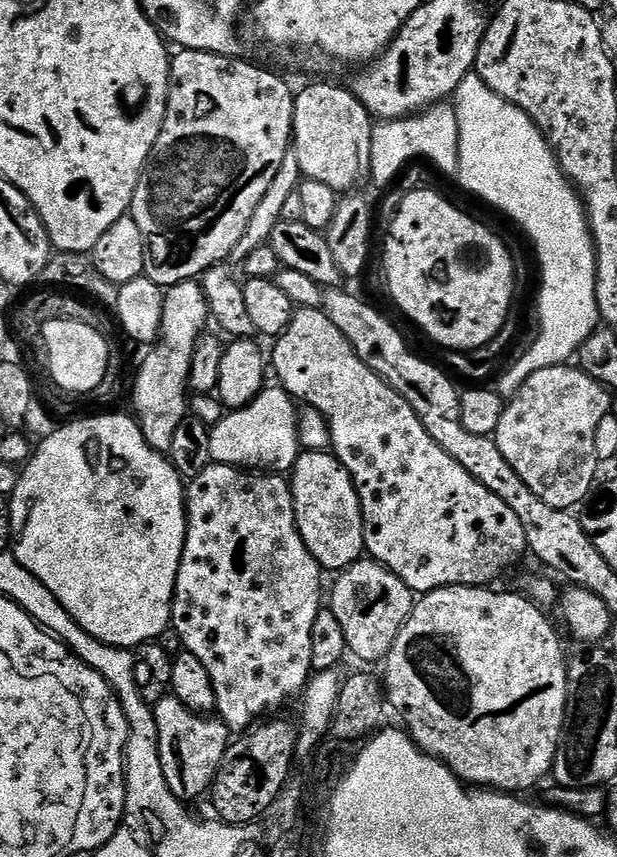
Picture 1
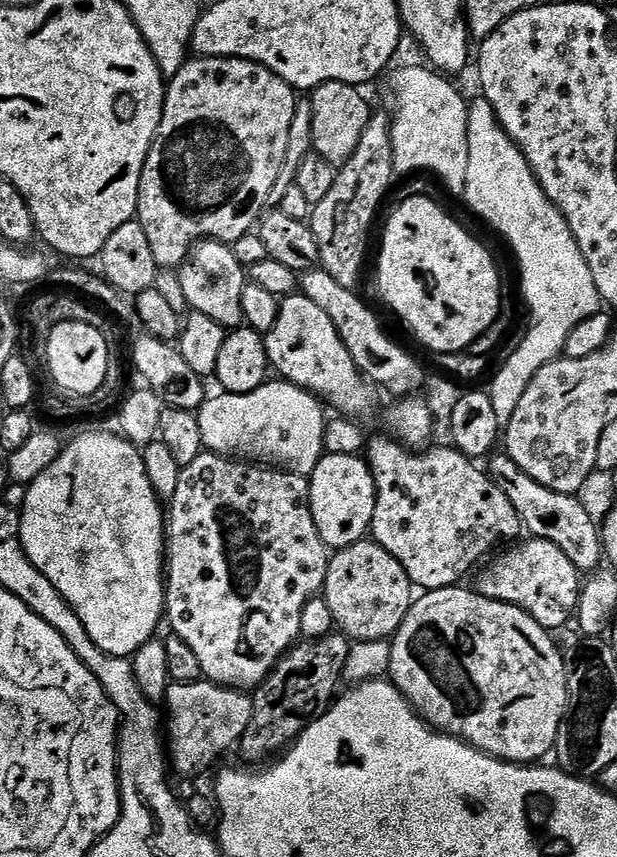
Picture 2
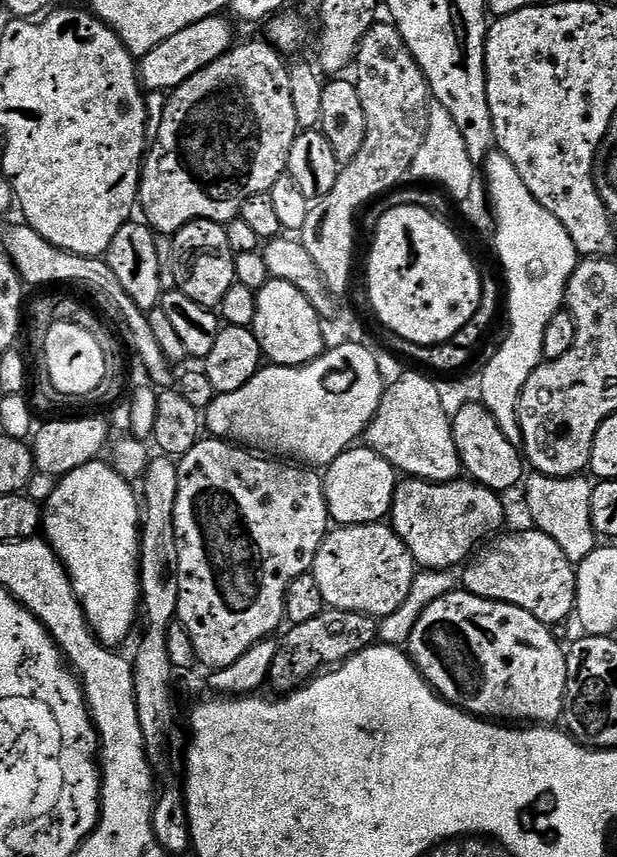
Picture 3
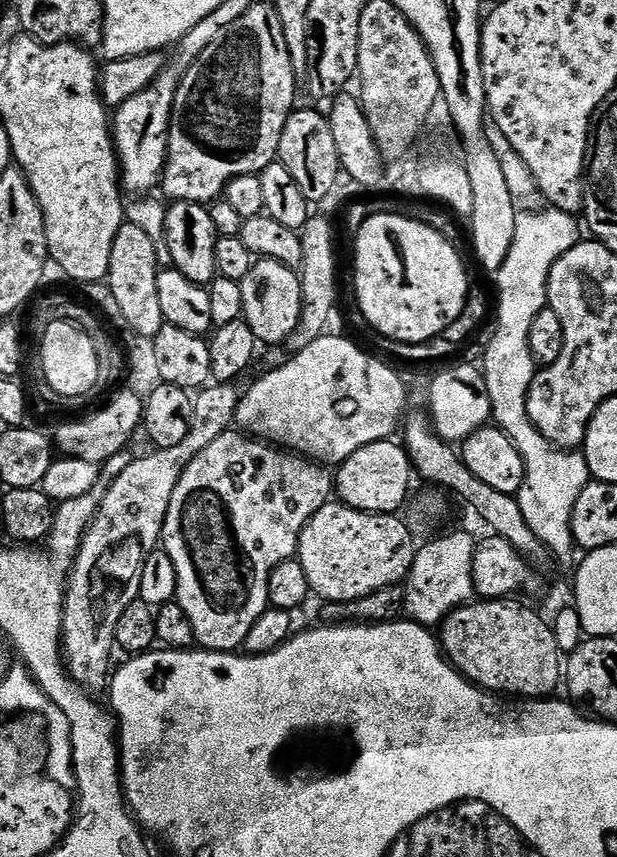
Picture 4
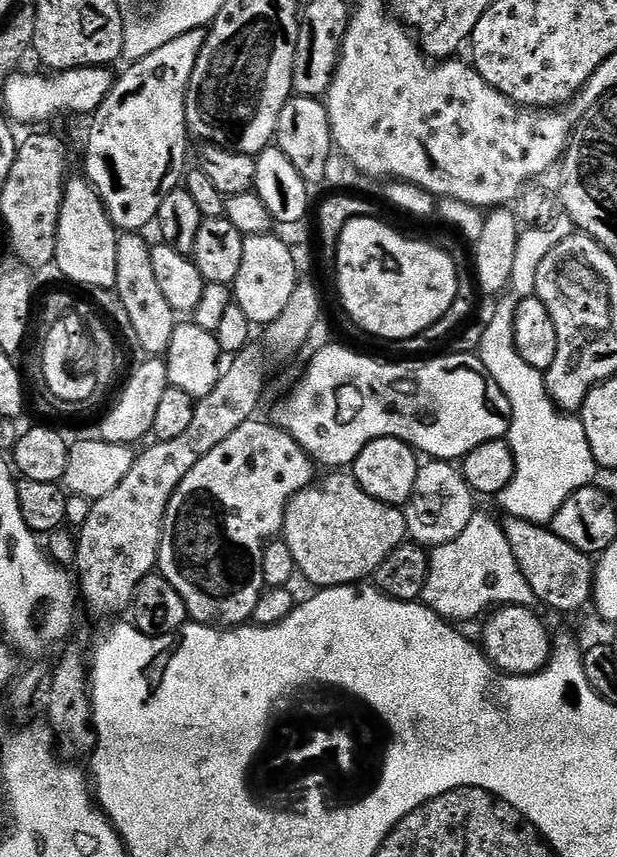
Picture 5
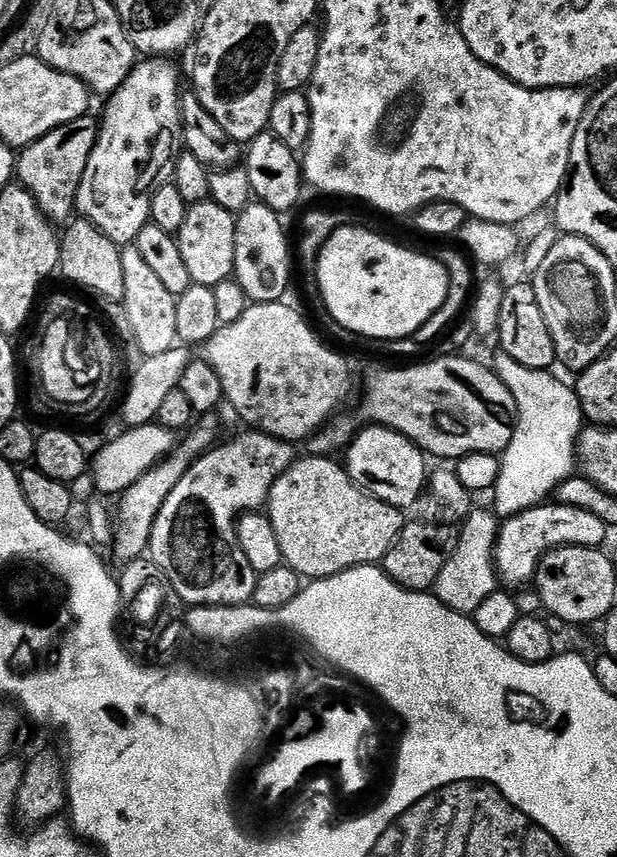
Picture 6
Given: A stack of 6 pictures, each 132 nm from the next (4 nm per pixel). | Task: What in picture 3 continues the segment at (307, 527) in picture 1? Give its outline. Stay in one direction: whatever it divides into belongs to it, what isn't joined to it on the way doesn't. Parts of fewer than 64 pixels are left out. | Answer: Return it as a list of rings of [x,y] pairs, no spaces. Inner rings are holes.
[[[348,448],[334,463],[327,465],[322,479],[328,515],[337,525],[378,524],[391,513],[398,473],[389,460],[382,458],[372,448]]]

